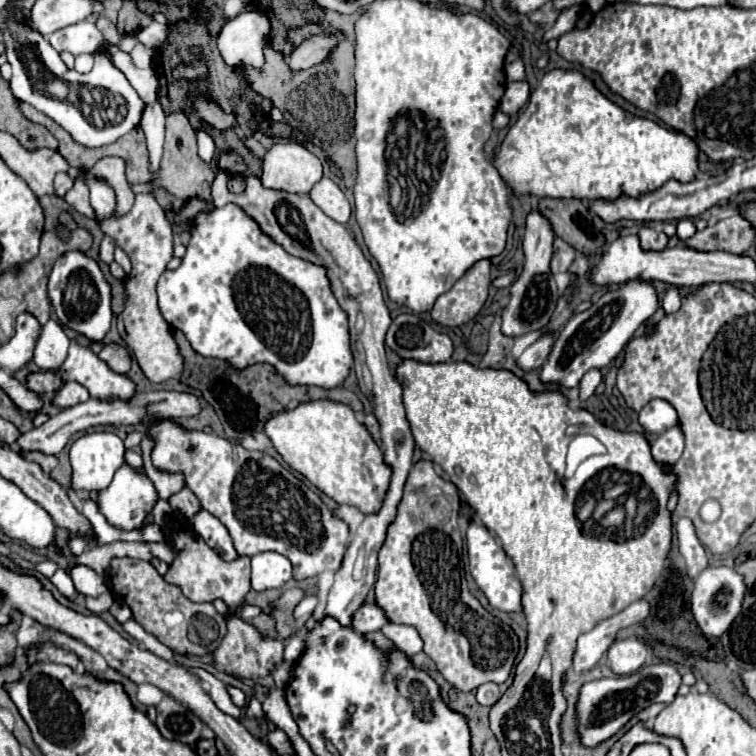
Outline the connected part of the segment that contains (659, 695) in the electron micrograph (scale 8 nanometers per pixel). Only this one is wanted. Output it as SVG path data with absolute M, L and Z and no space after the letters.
M657 663L645 665L633 675L625 677L611 677L611 679L597 679L589 681L581 687L577 715L579 715L579 733L583 745L595 747L597 743L615 735L633 715L637 715L643 707L651 703L671 703L677 697L681 685L681 675L675 665Z

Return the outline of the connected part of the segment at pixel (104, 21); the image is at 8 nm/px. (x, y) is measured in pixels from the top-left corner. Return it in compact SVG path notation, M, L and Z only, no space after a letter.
M99 17L95 25L103 31L103 35L105 35L107 41L121 41L121 39L123 39L123 35L121 35L119 29L117 29L117 25L111 23L107 17Z

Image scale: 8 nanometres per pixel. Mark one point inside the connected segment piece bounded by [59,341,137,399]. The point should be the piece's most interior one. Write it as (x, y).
(86, 368)

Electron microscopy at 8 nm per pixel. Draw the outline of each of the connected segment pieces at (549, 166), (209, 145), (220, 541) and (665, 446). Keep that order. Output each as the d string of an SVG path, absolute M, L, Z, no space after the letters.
M555 69L555 71L545 73L545 77L539 81L539 87L531 93L527 109L519 115L517 123L509 129L501 147L497 147L493 151L493 165L517 197L533 193L537 197L561 197L561 199L617 199L617 195L645 195L645 191L653 191L653 187L661 187L661 183L667 183L669 179L681 179L681 183L689 183L689 179L693 179L693 175L699 173L699 147L697 147L697 143L693 143L693 139L689 139L689 135L681 135L681 131L675 133L673 129L667 129L651 119L635 117L635 115L623 111L621 107L611 103L607 97L603 97L595 89L595 85L581 73Z
M199 131L199 133L197 133L197 153L201 155L201 161L211 163L213 151L215 151L215 143L213 143L211 135L205 133L205 131Z
M201 509L197 515L193 515L193 519L189 519L189 527L199 537L203 537L223 559L231 561L231 559L237 557L237 551L233 547L231 535L223 527L223 523L215 515L211 515L209 511Z
M671 427L669 431L661 433L651 445L653 459L667 465L677 463L681 457L681 451L683 451L683 431L679 427Z

